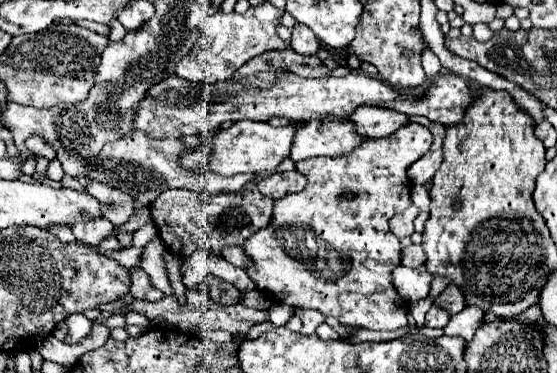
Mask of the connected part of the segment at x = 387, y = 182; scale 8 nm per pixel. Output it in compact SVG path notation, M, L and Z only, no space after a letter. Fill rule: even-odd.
M409 123L389 137L365 141L345 157L311 157L295 163L295 169L307 179L307 187L303 193L277 199L269 225L241 245L253 261L247 271L255 287L287 305L333 315L345 321L343 325L375 321L377 331L405 327L407 303L391 279L403 247L391 233L389 219L411 205L407 167L421 159L431 143L427 127ZM347 193L353 197L345 199ZM325 269L333 269L333 273L327 275Z

